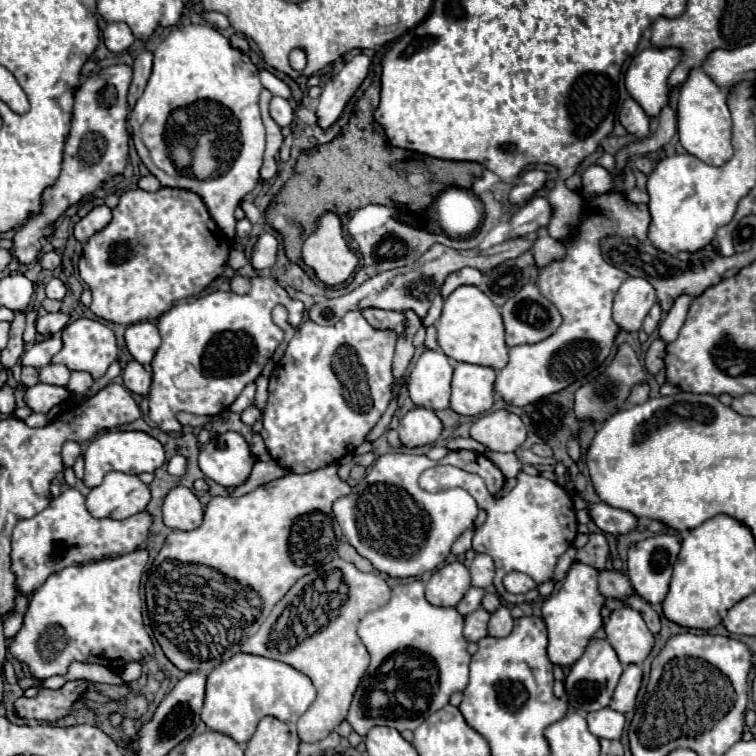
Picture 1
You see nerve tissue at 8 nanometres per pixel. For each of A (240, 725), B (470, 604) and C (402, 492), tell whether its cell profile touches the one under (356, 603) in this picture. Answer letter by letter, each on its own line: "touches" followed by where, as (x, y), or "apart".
A: touches (293, 668)
B: apart
C: touches (380, 573)

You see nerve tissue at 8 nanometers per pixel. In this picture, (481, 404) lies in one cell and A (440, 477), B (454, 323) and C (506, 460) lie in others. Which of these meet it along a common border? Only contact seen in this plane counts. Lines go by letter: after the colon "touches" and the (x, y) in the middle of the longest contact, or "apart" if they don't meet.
A: apart
B: touches (477, 364)
C: apart

